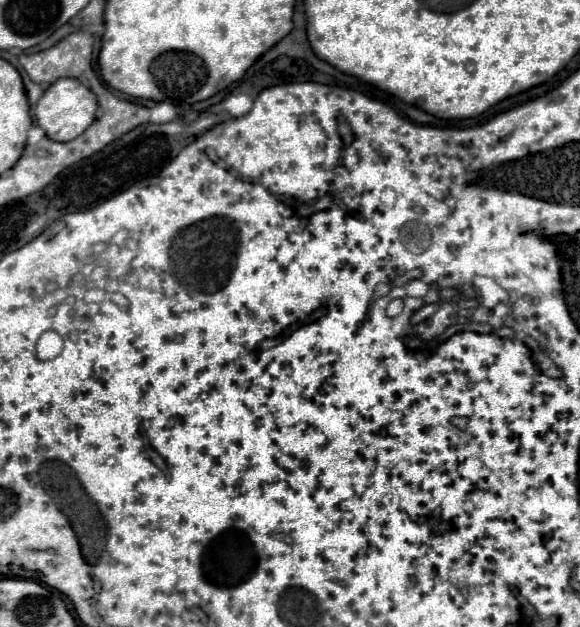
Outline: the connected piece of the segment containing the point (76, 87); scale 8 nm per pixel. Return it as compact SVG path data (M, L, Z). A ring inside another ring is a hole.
M62 77L56 83L52 83L42 99L36 105L36 123L46 131L46 135L52 141L72 141L76 139L80 133L84 133L92 121L94 121L94 113L96 113L96 95L78 79L70 79L70 77Z

